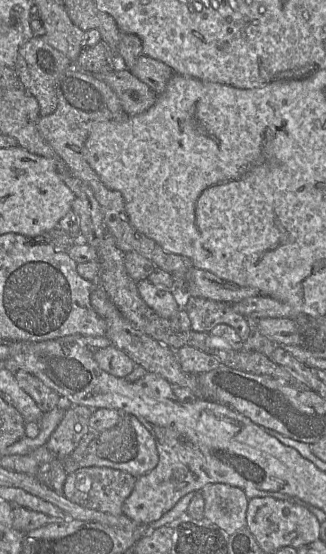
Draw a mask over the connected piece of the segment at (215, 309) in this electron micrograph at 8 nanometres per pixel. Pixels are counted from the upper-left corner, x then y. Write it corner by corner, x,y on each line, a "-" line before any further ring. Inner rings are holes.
186,296
183,297
182,307
187,312
194,331
210,332
216,325
226,324
233,327
243,341
249,336
248,320
234,311
230,303

